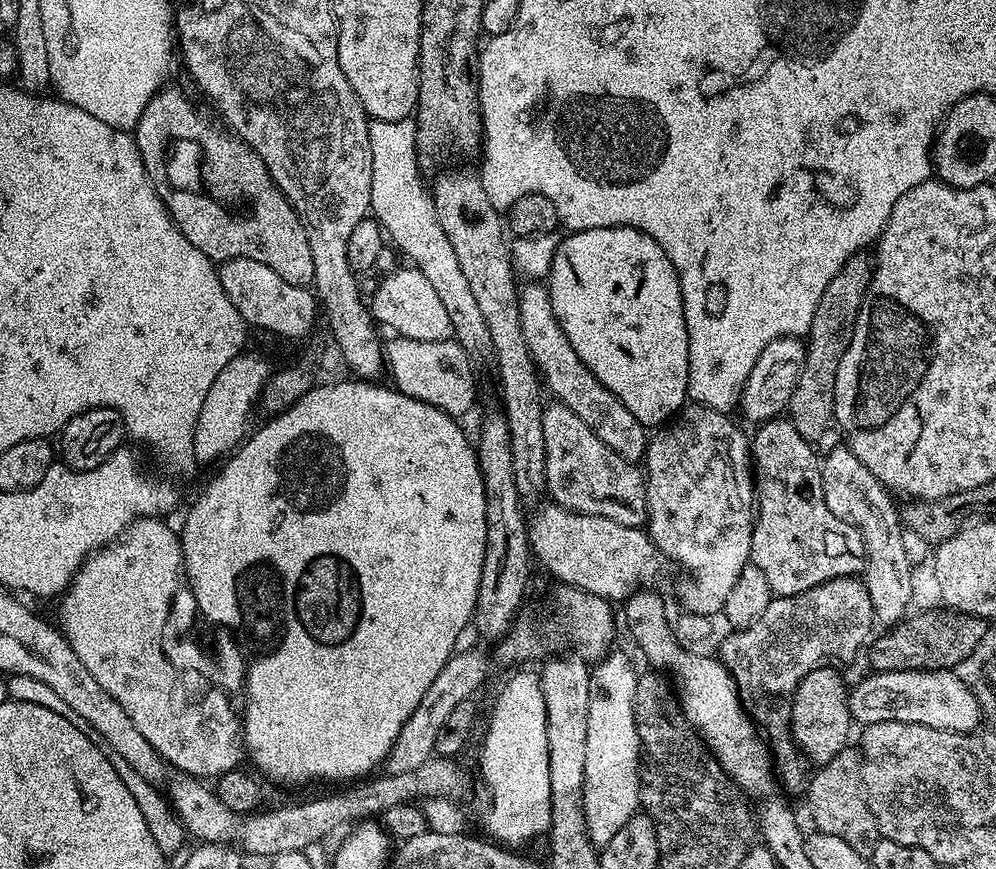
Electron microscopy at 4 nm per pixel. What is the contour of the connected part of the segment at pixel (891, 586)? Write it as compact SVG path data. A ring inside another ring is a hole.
M846 446L839 447L830 449L825 456L823 453L820 460L822 498L834 518L858 530L864 552L862 581L872 602L875 621L884 628L892 628L907 613L906 603L910 600L908 584L912 580L908 548L904 545L906 532L902 527L902 516L892 505L893 493L878 482L878 478L874 478L862 462L858 462L851 450Z

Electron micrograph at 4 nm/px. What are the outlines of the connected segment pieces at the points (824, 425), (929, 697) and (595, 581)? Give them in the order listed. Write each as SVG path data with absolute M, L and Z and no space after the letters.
M867 251L855 252L830 278L830 286L820 292L814 318L808 322L806 329L806 347L804 365L796 377L796 385L786 405L787 419L791 420L794 430L802 434L809 442L816 439L833 423L832 407L834 406L834 378L838 362L852 337L852 328L856 325L856 315L862 298L868 289L874 264Z
M892 668L889 672L869 671L869 676L864 676L856 685L851 685L848 693L848 709L852 712L852 719L857 725L867 726L869 724L877 724L878 722L906 722L907 724L921 724L922 726L930 726L931 728L941 728L947 732L970 732L977 727L976 724L980 720L980 704L976 701L976 696L959 680L955 675L955 671L946 668Z
M548 502L545 508L540 508L536 513L531 513L530 519L527 521L528 525L528 546L533 557L536 556L540 559L540 564L553 576L554 579L560 580L561 585L577 588L583 592L589 592L595 596L601 596L602 599L609 602L623 602L632 595L633 592L637 591L641 586L652 586L656 580L656 575L660 572L660 564L662 565L662 557L659 550L656 548L656 543L648 537L647 531L643 527L631 528L630 526L622 526L618 522L614 522L610 518L602 518L601 516L587 516L581 512L572 512L568 508L564 508L562 505L555 502Z

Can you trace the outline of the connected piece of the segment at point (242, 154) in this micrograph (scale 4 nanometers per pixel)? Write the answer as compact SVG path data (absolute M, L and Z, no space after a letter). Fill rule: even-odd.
M171 86L161 88L154 98L150 98L146 110L142 110L142 118L138 118L134 139L148 180L172 215L172 223L184 235L186 242L190 242L190 246L202 250L202 254L206 254L213 262L250 258L253 262L262 262L262 266L270 266L270 270L274 270L274 274L278 274L278 278L285 282L311 285L314 278L314 257L310 255L310 238L306 238L306 230L298 214L276 187L256 151L227 127L217 124L210 117L203 116L196 109L195 102L182 89ZM184 146L192 148L195 158L200 162L200 180L209 193L199 192L196 188L172 188L172 152Z

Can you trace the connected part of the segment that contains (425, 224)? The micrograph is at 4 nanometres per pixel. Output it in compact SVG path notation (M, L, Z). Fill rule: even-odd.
M374 120L368 121L368 137L370 138L370 158L372 159L372 181L370 182L371 215L380 223L384 235L389 241L396 243L396 248L404 256L409 256L411 267L417 268L426 276L427 281L434 286L439 301L446 309L447 316L440 316L441 304L370 304L370 313L377 325L385 324L393 328L397 336L409 336L421 339L422 342L433 342L438 339L454 339L468 352L472 358L489 355L492 343L490 330L486 330L486 318L478 311L478 301L470 291L461 268L458 257L454 254L454 246L450 246L450 238L446 238L446 230L436 217L431 191L420 181L422 169L416 154L416 121L406 120Z

